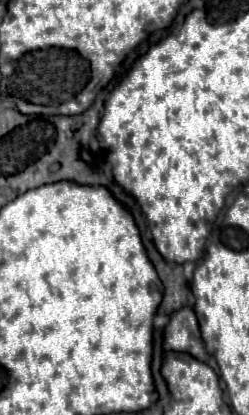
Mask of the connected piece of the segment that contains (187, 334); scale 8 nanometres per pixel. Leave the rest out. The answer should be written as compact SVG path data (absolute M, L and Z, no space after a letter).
M182 307L180 311L170 315L170 323L164 327L164 341L166 351L180 351L190 353L198 361L206 361L206 349L200 339L198 321L192 307Z

